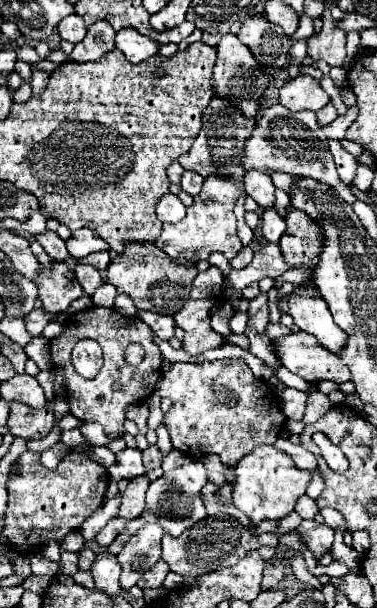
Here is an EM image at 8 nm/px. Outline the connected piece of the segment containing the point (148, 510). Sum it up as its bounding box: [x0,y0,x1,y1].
[108,459,207,555]

